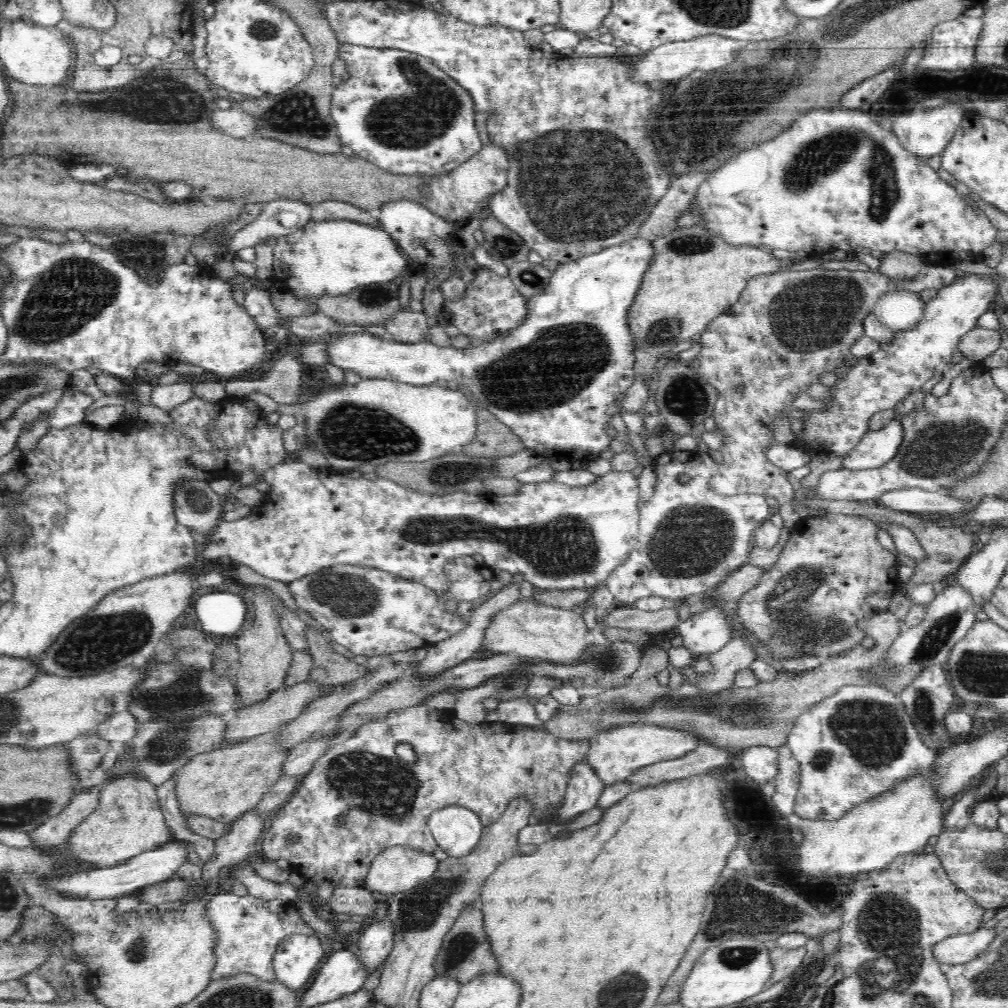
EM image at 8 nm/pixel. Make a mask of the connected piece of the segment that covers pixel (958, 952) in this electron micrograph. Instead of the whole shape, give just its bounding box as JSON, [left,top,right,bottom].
[933,926,995,964]

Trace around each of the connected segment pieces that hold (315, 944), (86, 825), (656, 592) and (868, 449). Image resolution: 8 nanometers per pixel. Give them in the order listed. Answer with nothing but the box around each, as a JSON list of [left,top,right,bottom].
[[273,934,324,994],[65,772,172,869],[605,450,775,605],[842,418,903,470]]

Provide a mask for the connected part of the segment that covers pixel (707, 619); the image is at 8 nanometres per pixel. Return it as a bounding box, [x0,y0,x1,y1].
[678,606,734,656]

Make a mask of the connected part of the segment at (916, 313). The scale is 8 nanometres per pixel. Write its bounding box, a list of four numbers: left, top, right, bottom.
[872,290,925,331]

